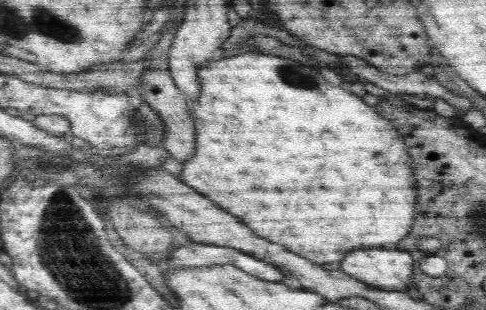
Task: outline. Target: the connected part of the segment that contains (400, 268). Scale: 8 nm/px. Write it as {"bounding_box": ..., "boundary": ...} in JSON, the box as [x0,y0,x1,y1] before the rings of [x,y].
{"bounding_box":[339,247,413,292],"boundary":[[[391,247],[351,251],[339,269],[373,287],[407,292],[412,282],[411,266],[413,258],[408,250]]]}

